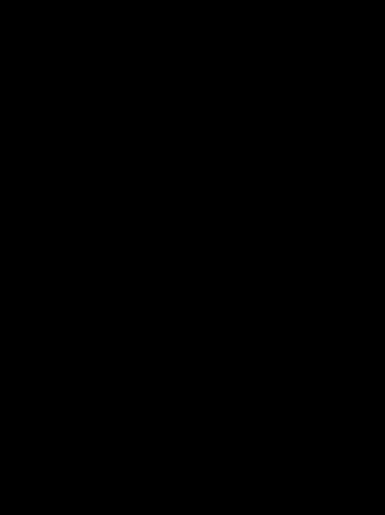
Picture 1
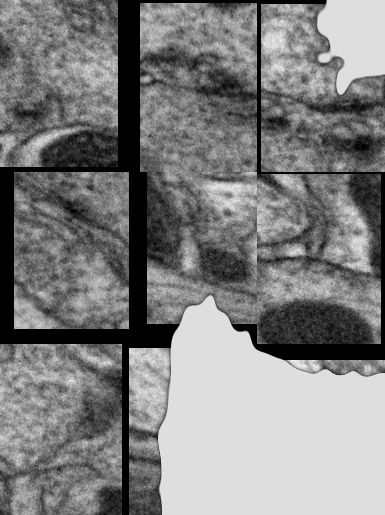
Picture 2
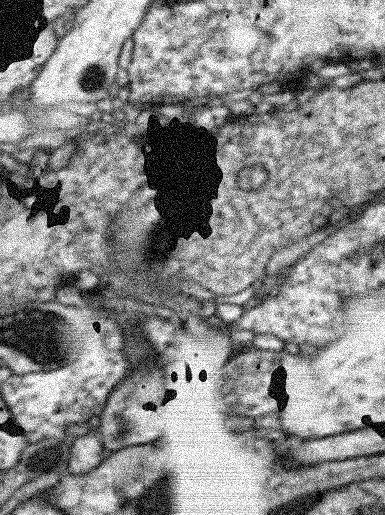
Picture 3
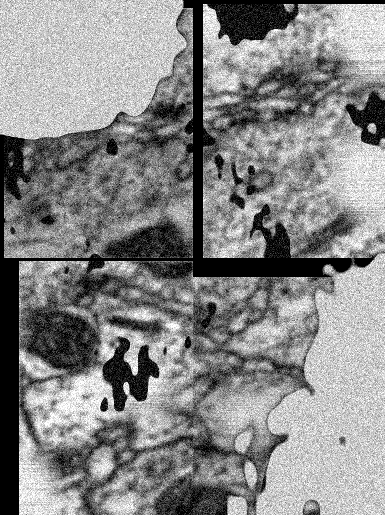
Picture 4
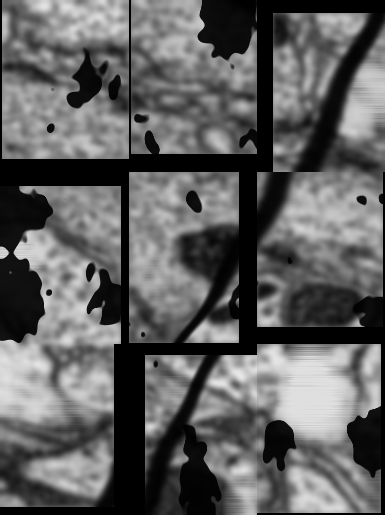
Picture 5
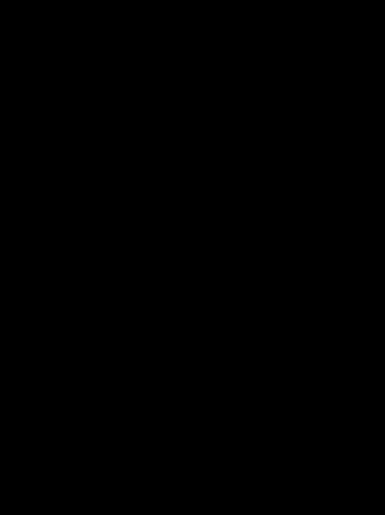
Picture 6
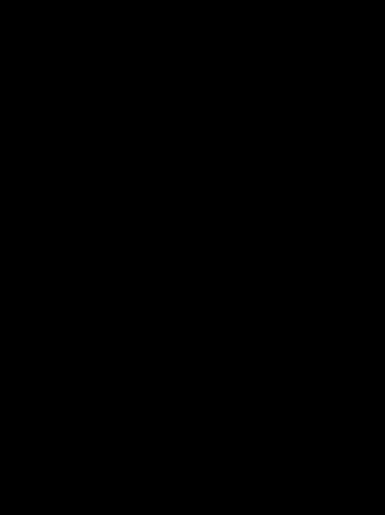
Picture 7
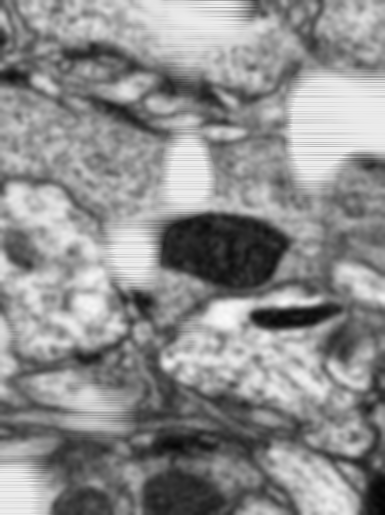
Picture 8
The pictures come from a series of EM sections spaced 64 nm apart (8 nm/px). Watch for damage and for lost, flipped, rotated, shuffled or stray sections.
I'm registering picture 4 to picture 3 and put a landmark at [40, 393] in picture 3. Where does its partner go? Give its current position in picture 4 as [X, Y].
[59, 396]

